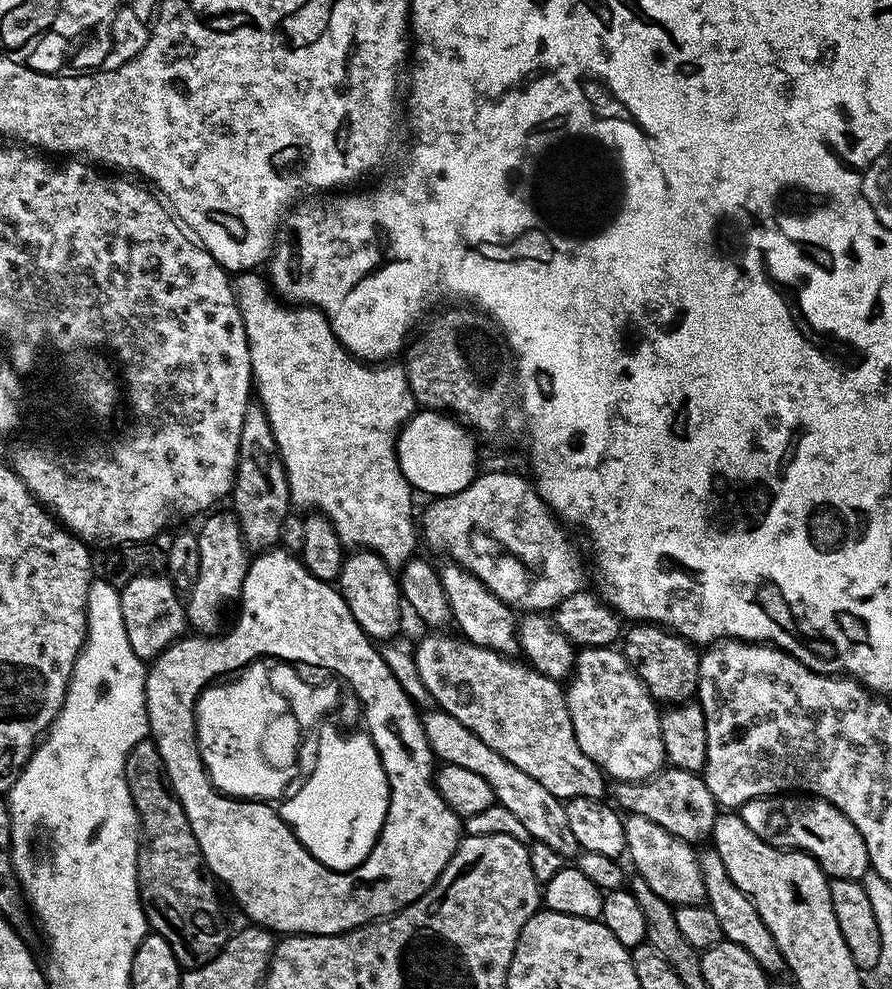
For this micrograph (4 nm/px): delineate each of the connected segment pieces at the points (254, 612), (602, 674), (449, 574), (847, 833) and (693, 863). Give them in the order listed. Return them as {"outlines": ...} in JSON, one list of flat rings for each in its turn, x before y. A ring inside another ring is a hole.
{"outlines":[[[279,546,259,553,249,563,238,603,240,617,225,636,181,636,147,665,144,677,150,738,158,746,158,754,162,754,168,780,186,810,186,818,190,818,194,838,198,838,198,846,202,846,208,871,223,887,225,884,232,891,233,898,252,919,249,921,253,925,276,934,336,936,340,932,349,932,351,928,361,928,373,920,382,920,385,916,401,912,405,906,426,894,426,890,430,890,432,883,440,877,456,853,462,839,461,817,450,810,450,806,446,806,442,794,436,789,432,747,424,733,424,721,417,705,413,704,406,690,398,686,398,678,394,678,390,666,386,666,379,647,364,633,362,626,354,622,354,614,350,614,350,606,346,606,339,587,335,583,314,578,314,574,310,574,310,570,306,570,304,563,293,553,285,552],[280,648,320,662,330,670,352,672,356,676,360,681,360,700,364,700,364,708,368,708,368,724,372,724,372,736,376,736,376,749,384,764,388,764,388,776,392,776,392,816,388,816,388,832,384,832,384,840,380,840,376,856,372,856,372,860,368,860,360,872,352,872,352,876,332,876,332,872,324,872,324,868,312,864,312,860,300,852,300,844,288,836,284,824,280,824,280,820,268,812,268,806,258,806,252,801,221,800,220,796,209,791,208,784,204,784,204,776,200,776,196,752,192,752,192,716,188,716,188,708,192,708,192,692,196,692,200,683,214,677,223,668,233,669,242,662,250,662,265,652]],[[581,647,576,653,576,666,572,669,566,684,568,709,574,726,574,738,582,746,582,754,593,760,605,777,613,781,648,780,665,767,664,747,660,733,660,712,658,705,646,690,646,686,636,677,636,670,629,664,623,651,615,647]],[[444,562,439,565,442,590,446,592,446,602,450,602,452,624,463,639,479,648,489,648,498,654,512,658,520,652,520,640,516,636,517,613,509,604,499,600,477,576,470,574,460,564]],[[759,796,742,805,738,809,738,815,754,834,758,834,758,838,762,838,762,842,775,848,807,852,820,863,825,876,833,880,863,881,870,870,866,842,862,842,862,834,858,834,858,826,854,826,854,822,850,822,842,810,816,796]],[[635,814,623,817,626,834,627,859,632,859,635,875,642,877,646,886,658,894,667,904,699,904,704,900,704,883,698,852,693,845,680,840,670,830,662,830,658,822,650,822,650,818,642,818]]]}

